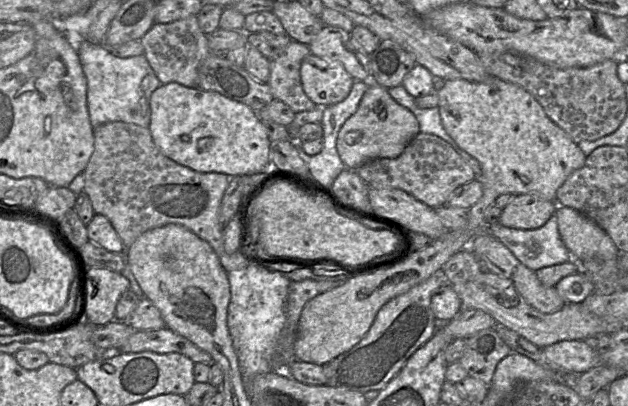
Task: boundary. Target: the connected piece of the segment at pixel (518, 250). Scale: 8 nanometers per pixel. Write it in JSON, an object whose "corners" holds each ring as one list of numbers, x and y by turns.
{"corners":[[555,214,538,229,507,228,498,222,484,225,484,232,492,234,523,265,534,272,573,260,571,253,560,237]]}

